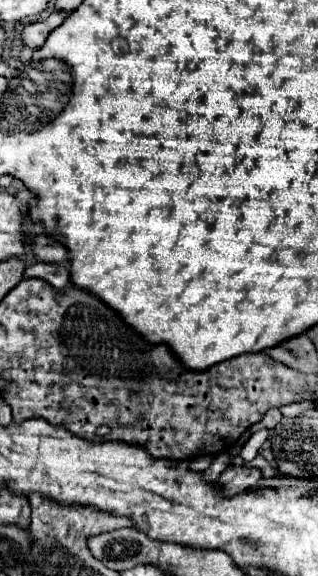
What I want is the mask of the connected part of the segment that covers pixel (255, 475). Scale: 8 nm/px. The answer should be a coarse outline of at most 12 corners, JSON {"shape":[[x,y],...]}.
{"shape":[[230,465],[220,477],[226,495],[252,489],[262,479],[258,467]]}

